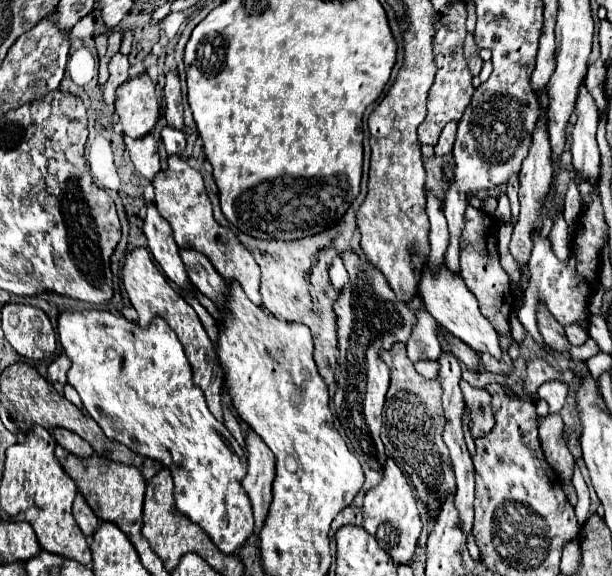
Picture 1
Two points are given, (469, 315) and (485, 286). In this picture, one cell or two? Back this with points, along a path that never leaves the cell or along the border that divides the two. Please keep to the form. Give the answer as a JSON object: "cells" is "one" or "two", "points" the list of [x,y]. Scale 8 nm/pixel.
{"cells":"two","points":[[460,275],[464,280],[465,286],[478,300],[483,316],[486,316],[487,320],[494,324],[495,330],[499,333],[500,341]]}

